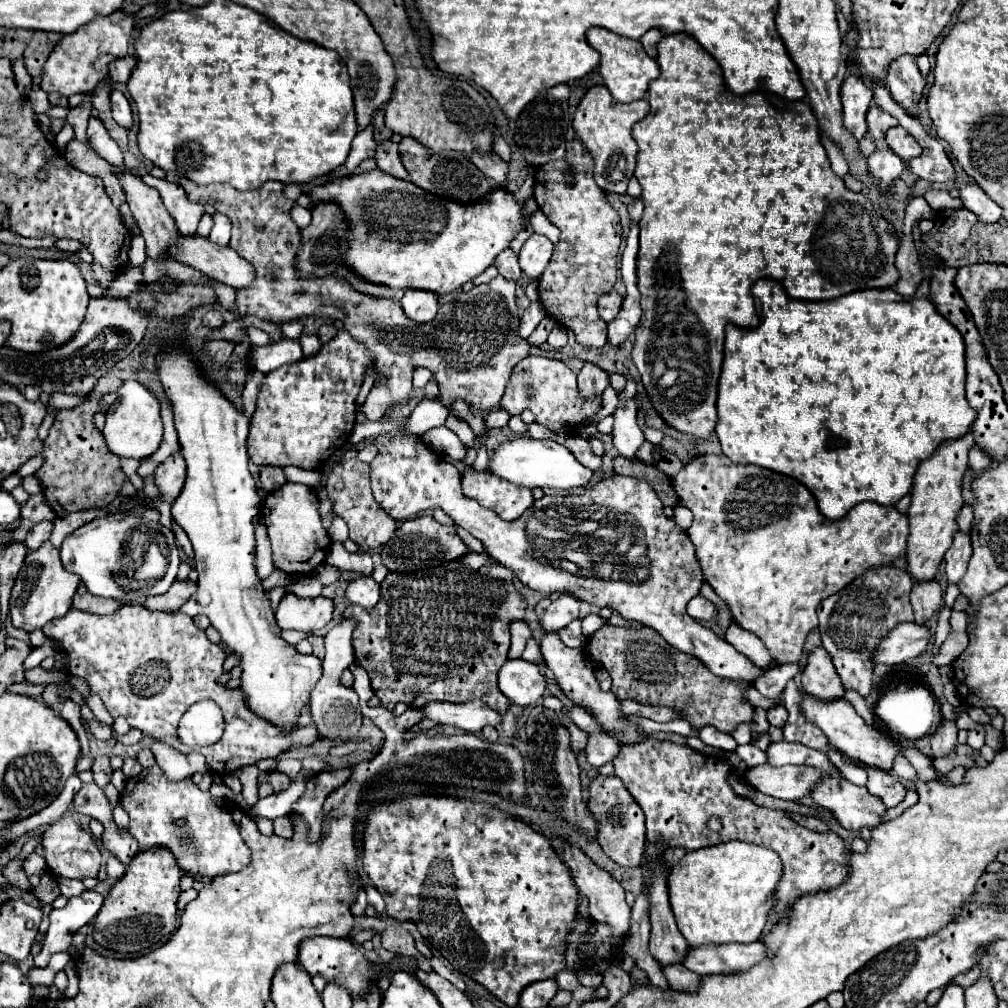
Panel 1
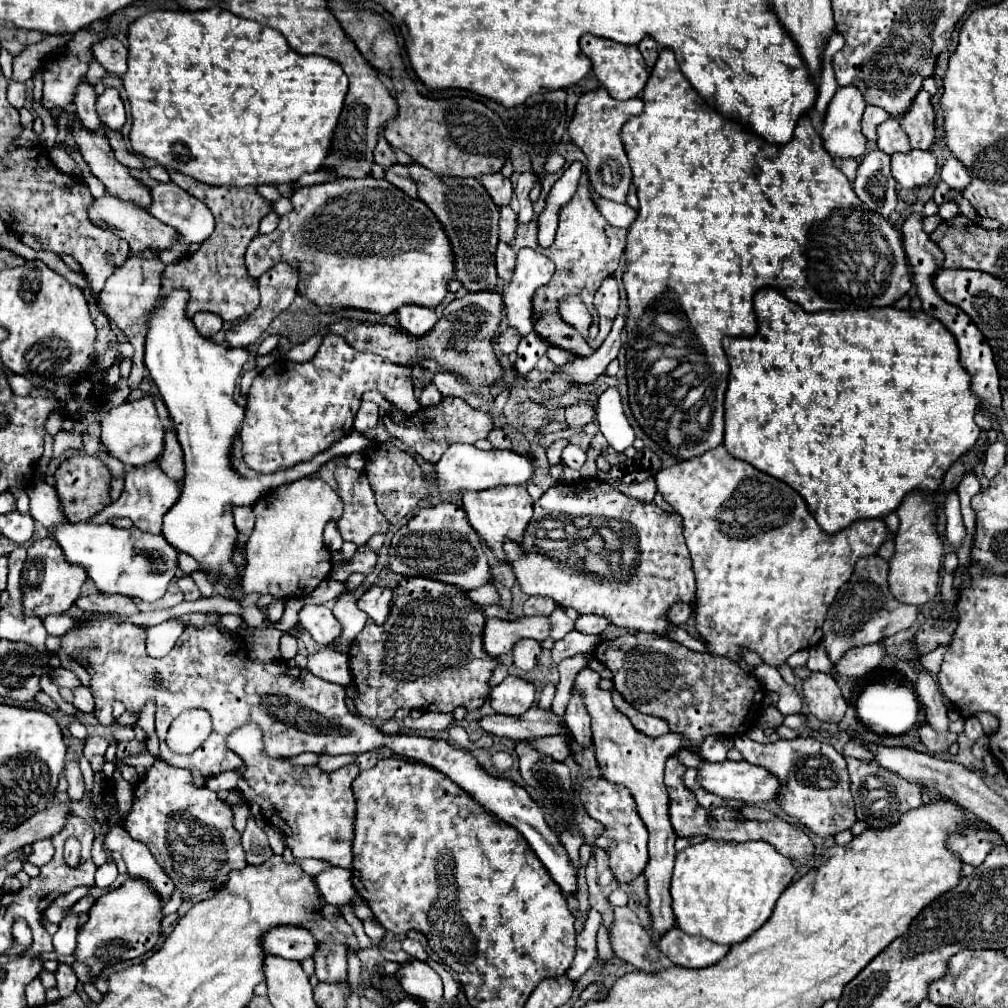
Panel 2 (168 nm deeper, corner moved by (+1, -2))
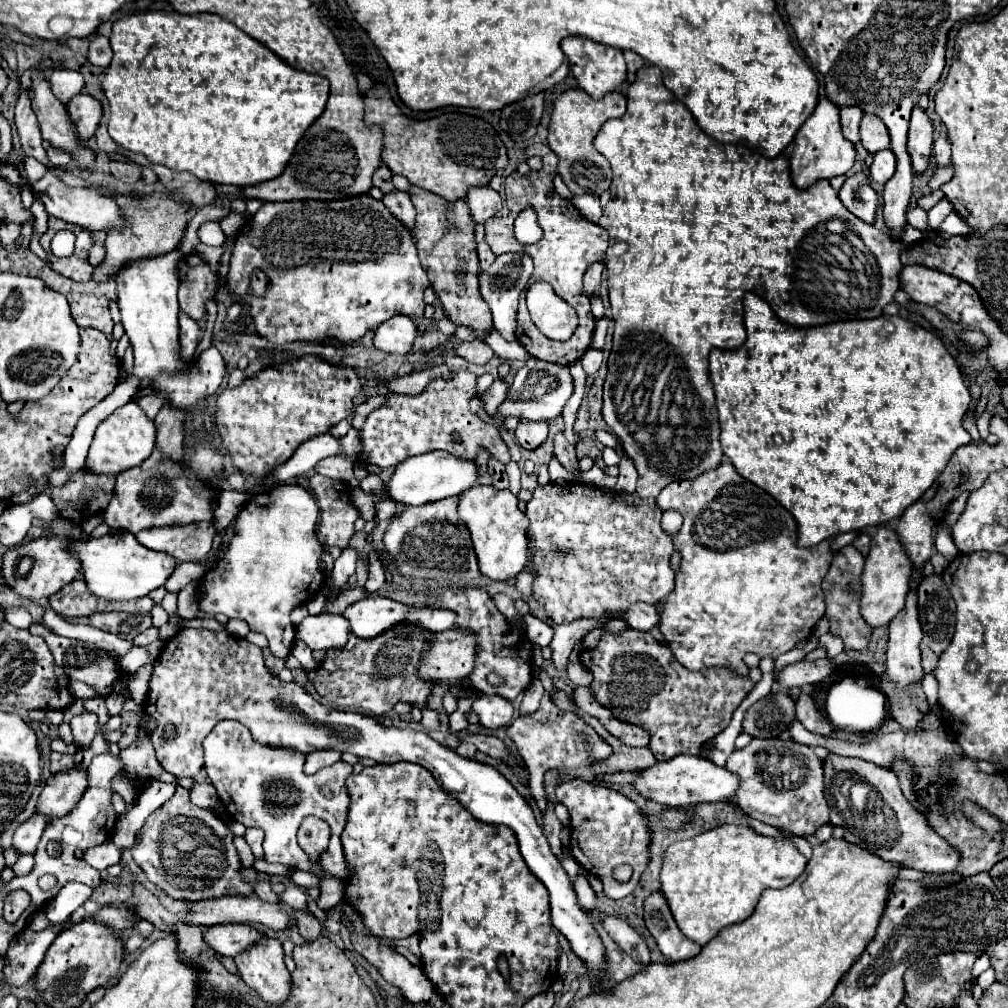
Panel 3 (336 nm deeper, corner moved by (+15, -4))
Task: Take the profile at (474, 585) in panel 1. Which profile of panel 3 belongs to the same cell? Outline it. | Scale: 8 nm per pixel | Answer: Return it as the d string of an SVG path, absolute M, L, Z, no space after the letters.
M399 623L385 629L373 639L361 639L349 633L349 639L339 649L329 649L317 673L309 673L319 695L343 711L361 709L367 715L383 717L395 703L403 701L409 705L425 705L433 695L435 681L421 679L417 675L421 657L431 649L431 637L435 633L419 627L417 623Z

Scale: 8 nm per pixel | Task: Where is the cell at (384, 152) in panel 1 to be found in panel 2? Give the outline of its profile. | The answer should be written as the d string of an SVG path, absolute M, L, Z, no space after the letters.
M395 165L395 167L389 167L387 169L387 177L385 177L389 183L393 183L395 187L401 187L401 191L405 191L407 195L411 195L411 197L417 197L417 187L415 187L415 183L413 183L413 179L409 177L409 171L407 171L407 167L403 167L403 165Z

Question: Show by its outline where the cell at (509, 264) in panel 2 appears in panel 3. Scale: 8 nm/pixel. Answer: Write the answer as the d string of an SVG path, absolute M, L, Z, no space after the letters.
M483 241L479 243L479 261L481 261L481 269L489 269L489 265L495 261L495 253L491 251L491 247Z

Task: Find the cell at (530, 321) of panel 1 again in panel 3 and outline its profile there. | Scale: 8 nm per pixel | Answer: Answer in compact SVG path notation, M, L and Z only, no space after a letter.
M467 341L467 343L459 343L455 345L453 349L459 357L465 357L467 361L471 363L477 363L477 365L483 365L487 363L495 353L489 345L485 345L485 341Z

